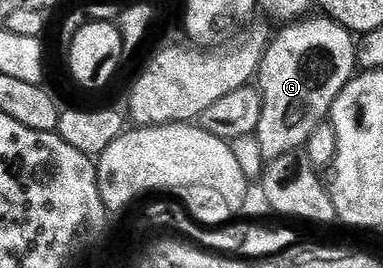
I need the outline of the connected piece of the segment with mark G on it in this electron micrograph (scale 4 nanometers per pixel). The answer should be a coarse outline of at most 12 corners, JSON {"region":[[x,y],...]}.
{"region":[[286,25],[259,67],[267,162],[300,151],[359,70],[353,31]]}

